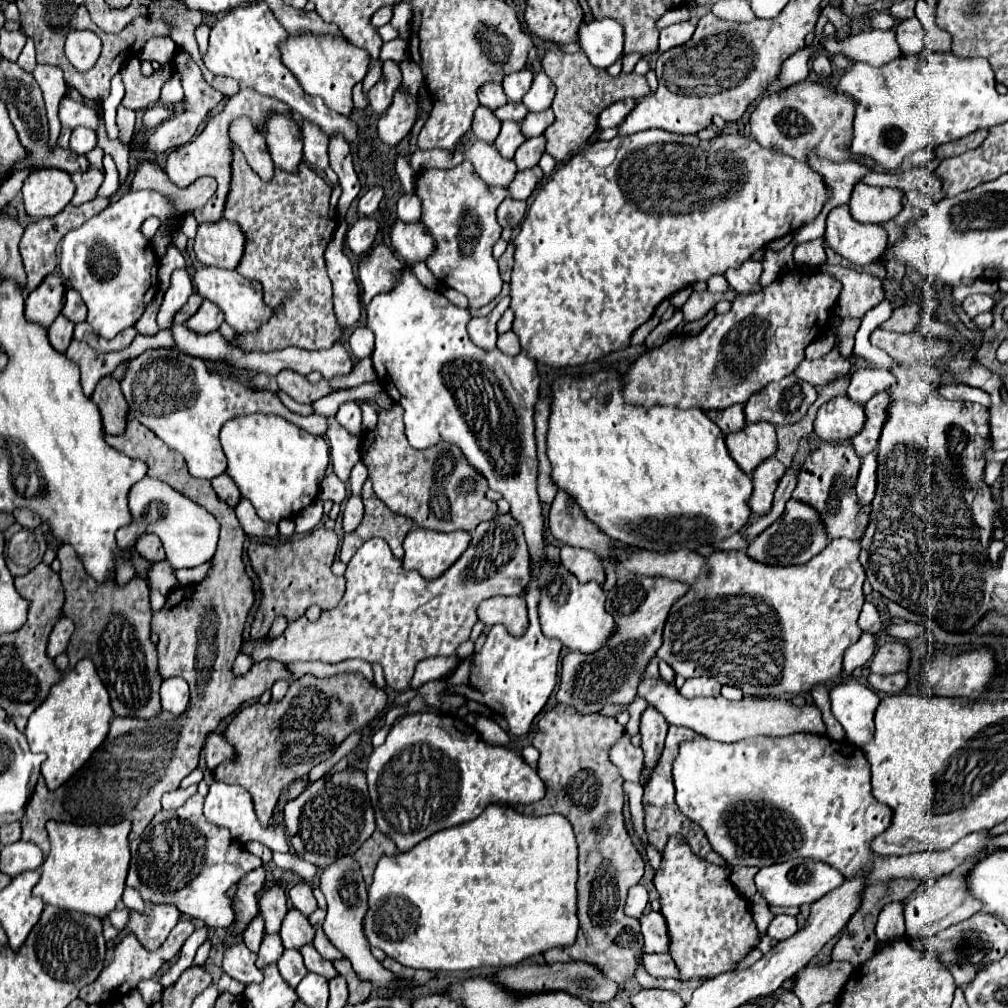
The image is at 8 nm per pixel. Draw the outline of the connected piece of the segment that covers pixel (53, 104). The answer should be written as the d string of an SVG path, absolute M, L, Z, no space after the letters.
M35 65L33 77L39 83L47 107L47 119L49 119L49 145L57 145L57 137L61 131L61 123L57 119L57 105L61 97L67 93L67 85L63 81L63 71L55 65Z

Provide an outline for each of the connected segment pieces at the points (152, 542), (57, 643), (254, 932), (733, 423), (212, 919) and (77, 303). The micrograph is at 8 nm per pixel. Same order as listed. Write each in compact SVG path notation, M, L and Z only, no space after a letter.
M153 533L141 535L139 541L137 541L137 545L135 545L135 549L137 549L137 553L139 553L141 557L145 557L145 559L149 559L149 561L151 561L151 559L153 559L153 561L159 561L159 559L165 557L163 545L161 545L159 537L155 537Z
M63 617L61 621L57 621L51 637L49 637L49 645L47 645L47 655L49 657L57 657L59 653L63 653L69 645L69 639L75 631L75 625L69 617Z
M255 917L255 919L247 925L247 929L245 929L245 933L243 933L243 941L245 941L245 945L247 945L253 953L259 953L259 945L261 945L261 941L263 941L263 935L265 935L263 917Z
M733 405L729 409L723 409L721 415L715 419L715 423L719 425L719 429L727 435L733 431L739 431L747 425L745 421L745 413L743 413L743 405Z
M195 793L189 801L177 811L159 811L153 821L147 825L143 835L131 841L131 867L127 875L127 887L139 889L143 901L147 903L169 903L175 905L183 915L205 921L207 927L231 927L235 923L233 899L227 891L239 883L249 871L263 865L259 857L243 851L245 847L227 833L227 829L217 829L203 817L203 795Z
M69 289L65 295L65 305L61 315L65 315L71 323L83 323L87 317L87 307L83 305L83 299L75 289Z

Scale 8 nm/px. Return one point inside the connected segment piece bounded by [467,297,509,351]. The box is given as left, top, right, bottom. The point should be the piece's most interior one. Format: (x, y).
(481, 330)

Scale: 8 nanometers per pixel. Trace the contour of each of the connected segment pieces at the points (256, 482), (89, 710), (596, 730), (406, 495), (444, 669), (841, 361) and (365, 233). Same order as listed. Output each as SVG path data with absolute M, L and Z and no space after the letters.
M243 415L227 421L221 429L221 445L229 461L227 475L253 503L257 515L271 523L295 517L307 507L317 497L329 465L325 437L311 435L277 415Z
M89 659L79 661L75 669L63 675L63 679L51 687L49 697L31 713L25 729L31 751L45 751L47 755L47 761L41 765L41 775L51 791L61 787L67 777L77 773L91 753L105 741L111 717L113 711L109 705L109 693Z
M557 705L551 711L547 711L539 723L537 723L537 733L533 737L533 745L539 749L541 757L537 763L537 773L543 779L545 787L547 787L547 795L531 805L517 805L515 809L523 815L547 815L547 813L561 813L565 815L573 829L575 835L579 839L579 935L575 945L571 947L557 947L557 949L549 949L543 953L547 963L555 963L555 961L587 961L591 965L595 965L607 979L625 985L625 981L635 977L635 971L641 967L641 955L643 955L643 935L639 933L639 919L627 917L623 913L623 905L625 905L625 897L627 897L627 889L631 885L637 885L639 879L643 877L643 857L639 853L639 849L635 847L633 839L629 837L627 829L625 829L625 821L623 821L623 788L628 796L630 813L634 829L639 838L647 843L645 852L647 858L653 867L655 873L659 873L661 855L649 843L644 828L644 807L642 802L643 787L641 784L624 781L617 771L617 767L609 761L609 751L613 747L613 743L617 743L623 737L625 729L617 723L615 717L603 717L601 713L593 713L593 715L581 715L571 707L563 707Z
M393 403L389 409L379 411L379 425L373 433L367 433L367 441L369 447L361 447L361 461L369 469L369 479L373 481L375 495L385 501L391 511L407 515L415 521L415 525L433 531L473 531L479 523L497 517L497 505L485 497L485 491L489 489L487 479L471 469L471 463L459 453L457 445L447 445L447 441L433 445L433 449L411 449L411 445L407 445L403 409L399 409L399 405Z
M429 657L423 659L413 675L411 687L421 687L427 681L435 681L441 677L447 677L451 671L455 671L455 667L459 665L457 657Z
M835 339L835 345L833 349L823 355L821 359L817 361L803 361L797 369L795 369L795 375L803 381L809 381L811 385L827 385L839 377L845 377L849 375L849 369L851 369L851 363L847 357L843 357L839 353L839 347L837 347L837 339Z
M369 217L369 219L357 219L345 233L345 243L347 247L355 253L355 255L365 255L373 241L375 241L375 235L377 235L377 229L379 229L379 223L377 219Z

